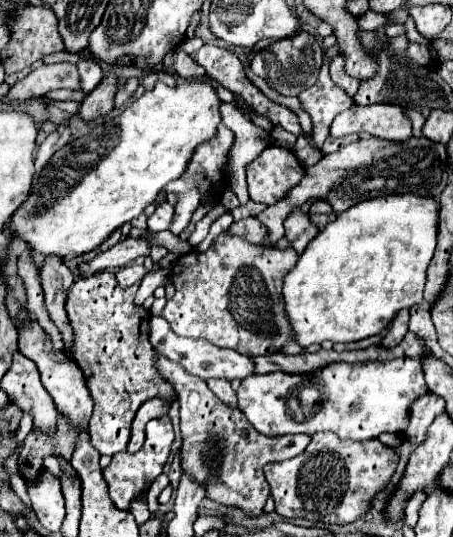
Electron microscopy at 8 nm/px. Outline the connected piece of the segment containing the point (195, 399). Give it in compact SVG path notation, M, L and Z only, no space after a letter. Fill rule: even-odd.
M156 355L154 361L156 371L168 381L178 393L180 401L180 431L182 431L182 447L180 447L180 465L186 475L194 479L194 483L206 489L206 497L228 505L238 507L250 517L262 515L262 507L270 495L270 487L262 473L262 467L270 461L284 461L300 455L310 443L310 435L280 435L266 437L258 435L254 427L250 427L248 419L238 409L226 407L212 391L206 387L206 381L190 375L180 363L166 359L164 355ZM240 481L250 481L248 487L240 487ZM230 485L234 487L234 497L230 495Z

